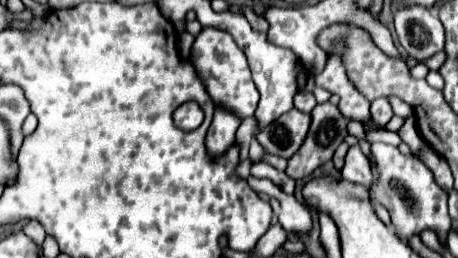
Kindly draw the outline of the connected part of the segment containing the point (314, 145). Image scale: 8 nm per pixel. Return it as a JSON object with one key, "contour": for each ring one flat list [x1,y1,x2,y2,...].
{"contour":[[331,102,317,104,311,110,311,128,301,150,289,158,287,174,293,180,309,176,315,168,329,162,337,146,347,136,347,118,341,116,339,108]]}

